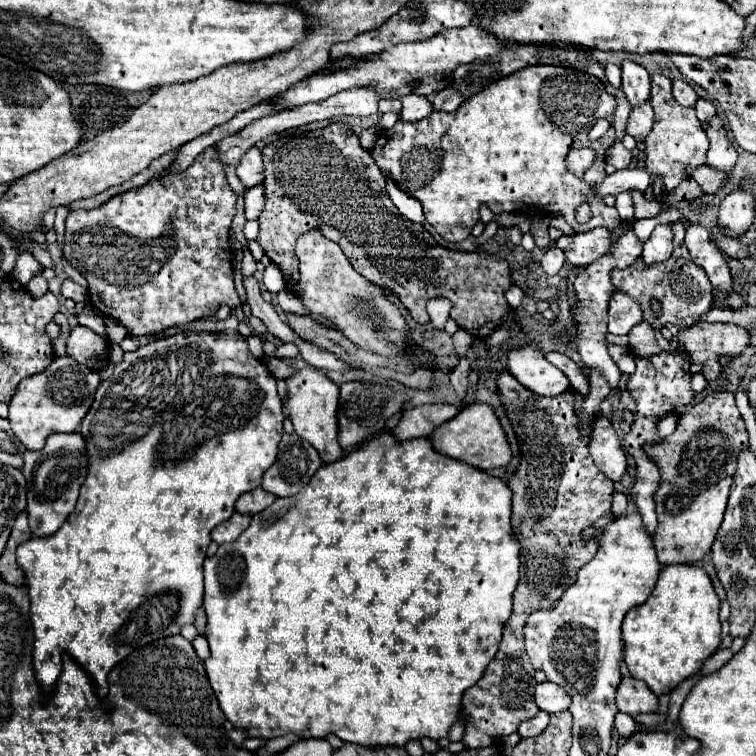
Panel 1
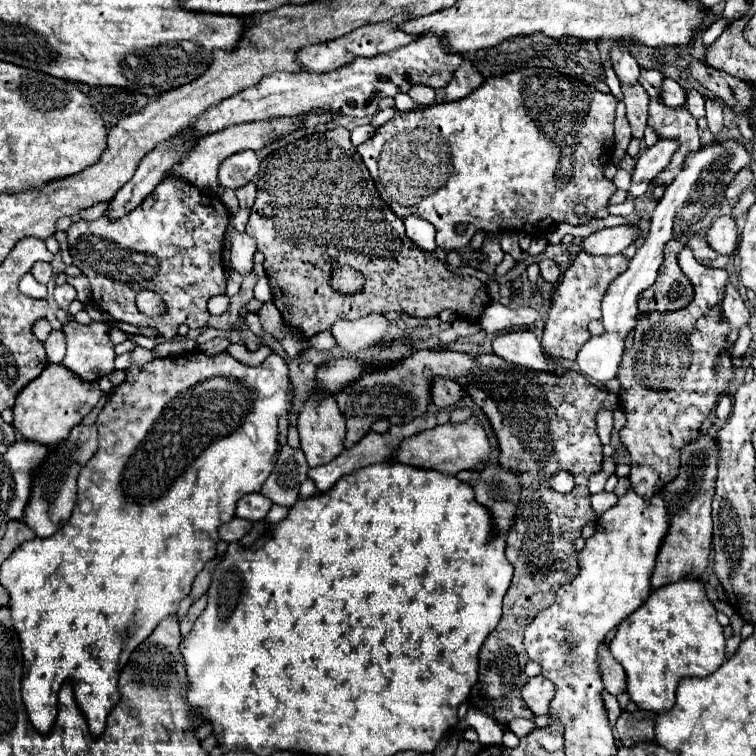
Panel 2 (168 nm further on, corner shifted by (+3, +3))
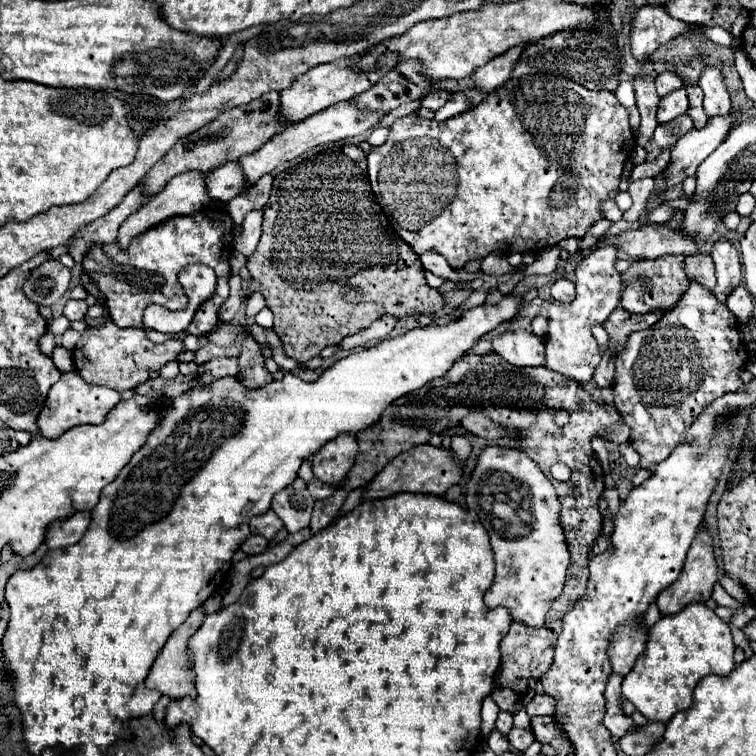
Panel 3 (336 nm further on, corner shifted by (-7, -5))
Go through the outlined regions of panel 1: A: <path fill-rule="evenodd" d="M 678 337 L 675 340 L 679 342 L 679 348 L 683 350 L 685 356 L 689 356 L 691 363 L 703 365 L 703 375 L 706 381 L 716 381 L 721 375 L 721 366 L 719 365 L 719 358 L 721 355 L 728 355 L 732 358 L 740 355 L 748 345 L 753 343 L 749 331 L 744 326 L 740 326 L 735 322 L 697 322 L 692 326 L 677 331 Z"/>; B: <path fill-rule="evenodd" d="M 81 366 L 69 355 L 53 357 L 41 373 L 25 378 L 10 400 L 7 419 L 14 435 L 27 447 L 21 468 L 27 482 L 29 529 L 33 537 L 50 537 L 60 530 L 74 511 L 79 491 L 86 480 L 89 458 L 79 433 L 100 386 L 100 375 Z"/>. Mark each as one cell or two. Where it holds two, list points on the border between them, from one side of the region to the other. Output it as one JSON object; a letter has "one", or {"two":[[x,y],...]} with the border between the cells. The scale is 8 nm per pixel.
{"A":"one","B":{"two":[[78,432],[53,432],[38,450],[27,450]]}}

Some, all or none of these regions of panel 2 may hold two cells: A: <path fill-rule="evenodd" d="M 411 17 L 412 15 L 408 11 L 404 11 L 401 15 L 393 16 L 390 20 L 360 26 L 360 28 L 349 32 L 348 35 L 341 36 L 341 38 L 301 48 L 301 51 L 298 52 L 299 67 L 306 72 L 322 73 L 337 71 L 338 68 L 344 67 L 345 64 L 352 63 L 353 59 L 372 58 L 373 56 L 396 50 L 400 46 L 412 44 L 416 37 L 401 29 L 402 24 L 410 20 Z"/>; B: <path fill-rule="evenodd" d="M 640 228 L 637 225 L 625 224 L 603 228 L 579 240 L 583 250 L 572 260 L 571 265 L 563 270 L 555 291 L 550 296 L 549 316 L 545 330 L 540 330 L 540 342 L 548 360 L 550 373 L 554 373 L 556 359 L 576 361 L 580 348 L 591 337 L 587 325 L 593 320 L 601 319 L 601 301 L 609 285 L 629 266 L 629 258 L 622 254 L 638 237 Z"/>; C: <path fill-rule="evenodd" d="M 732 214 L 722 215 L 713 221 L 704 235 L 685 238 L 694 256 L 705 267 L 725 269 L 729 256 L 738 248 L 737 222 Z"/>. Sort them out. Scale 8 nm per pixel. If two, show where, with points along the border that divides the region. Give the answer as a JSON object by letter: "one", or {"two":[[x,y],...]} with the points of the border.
{"A":"one","B":{"two":[[582,251],[597,255],[621,253]]},"C":{"two":[[704,234],[706,241],[714,250],[728,256]]}}

